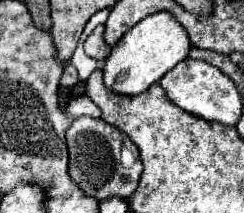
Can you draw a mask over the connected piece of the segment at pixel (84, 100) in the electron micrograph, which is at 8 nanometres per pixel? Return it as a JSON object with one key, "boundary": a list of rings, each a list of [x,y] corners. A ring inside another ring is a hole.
{"boundary":[[[78,96],[78,98],[74,98],[74,100],[68,104],[66,112],[68,112],[68,116],[72,116],[72,118],[78,118],[78,116],[100,118],[100,116],[102,116],[100,108],[98,108],[88,96]]]}

